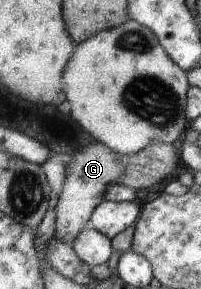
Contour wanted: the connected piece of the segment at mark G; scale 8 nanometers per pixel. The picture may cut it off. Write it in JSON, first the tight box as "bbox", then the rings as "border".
{"bbox":[48,141,178,241],"border":[[[97,141],[88,148],[74,153],[71,163],[65,165],[66,177],[60,195],[57,196],[54,191],[50,195],[48,210],[55,210],[57,215],[56,238],[75,241],[88,227],[92,214],[105,200],[106,190],[111,184],[122,183],[136,191],[148,189],[154,183],[162,181],[176,167],[176,161],[178,161],[178,155],[174,144],[164,142],[150,143],[135,154],[128,155],[118,153]]]}

